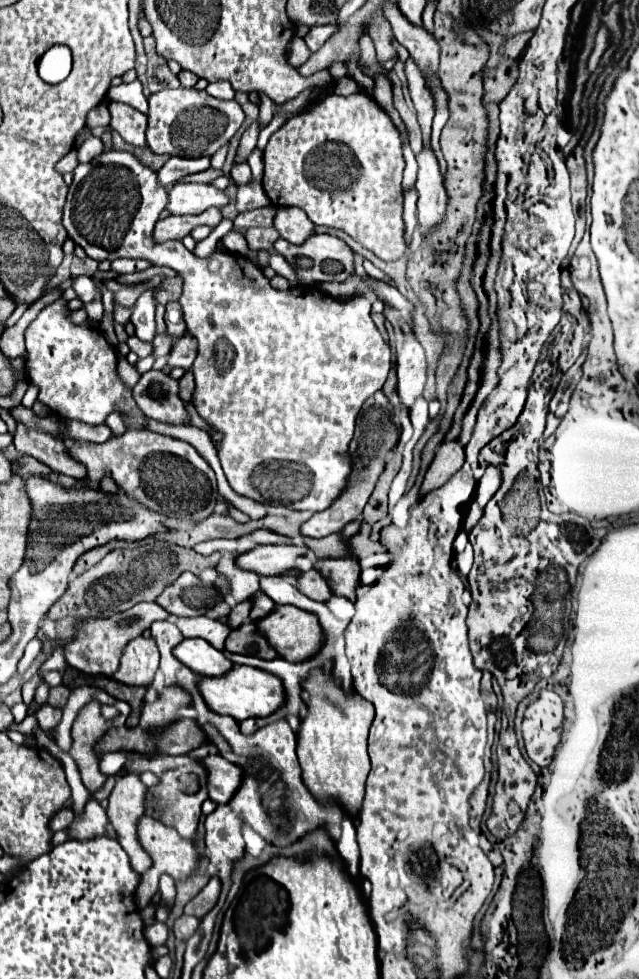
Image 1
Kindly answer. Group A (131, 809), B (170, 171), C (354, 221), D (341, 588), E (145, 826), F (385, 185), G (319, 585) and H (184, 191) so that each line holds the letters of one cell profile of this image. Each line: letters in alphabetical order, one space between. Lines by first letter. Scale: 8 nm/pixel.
A
B
C F
D
E
G
H

